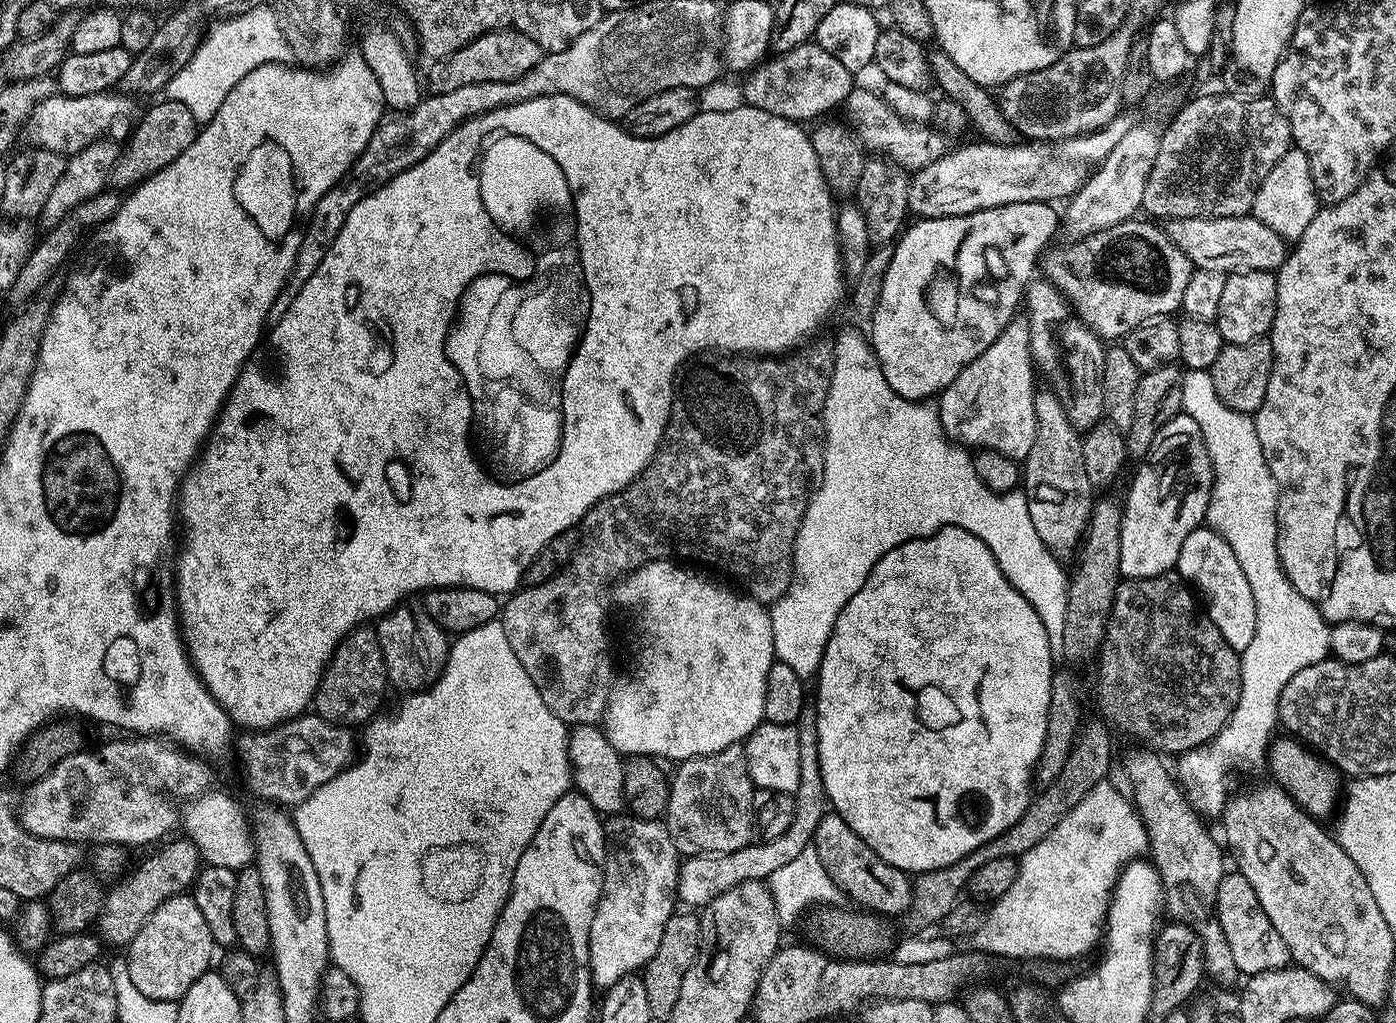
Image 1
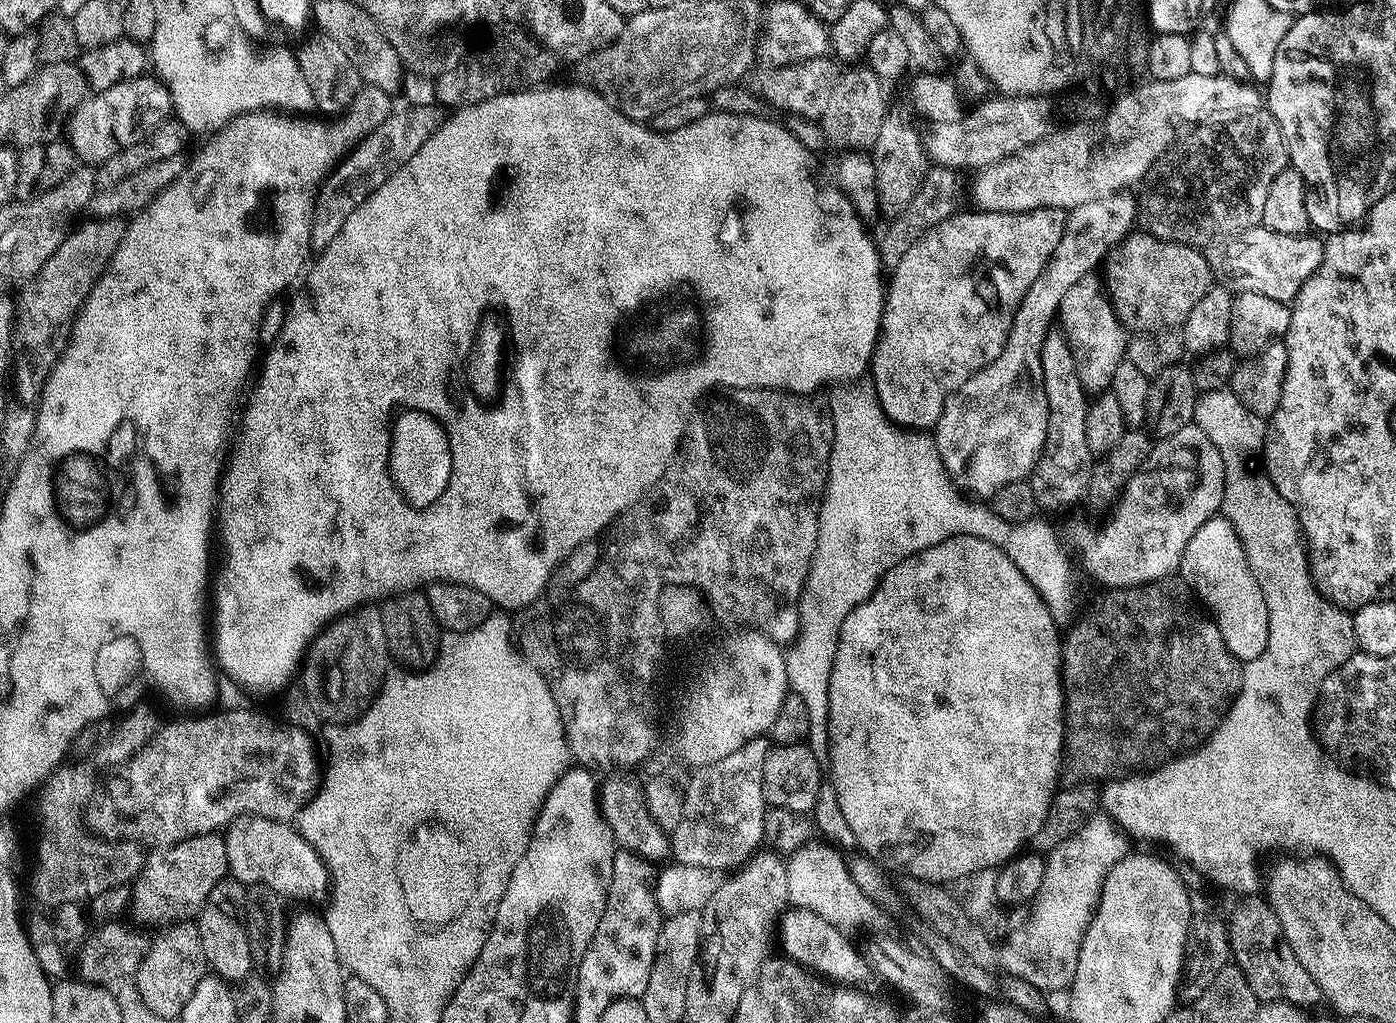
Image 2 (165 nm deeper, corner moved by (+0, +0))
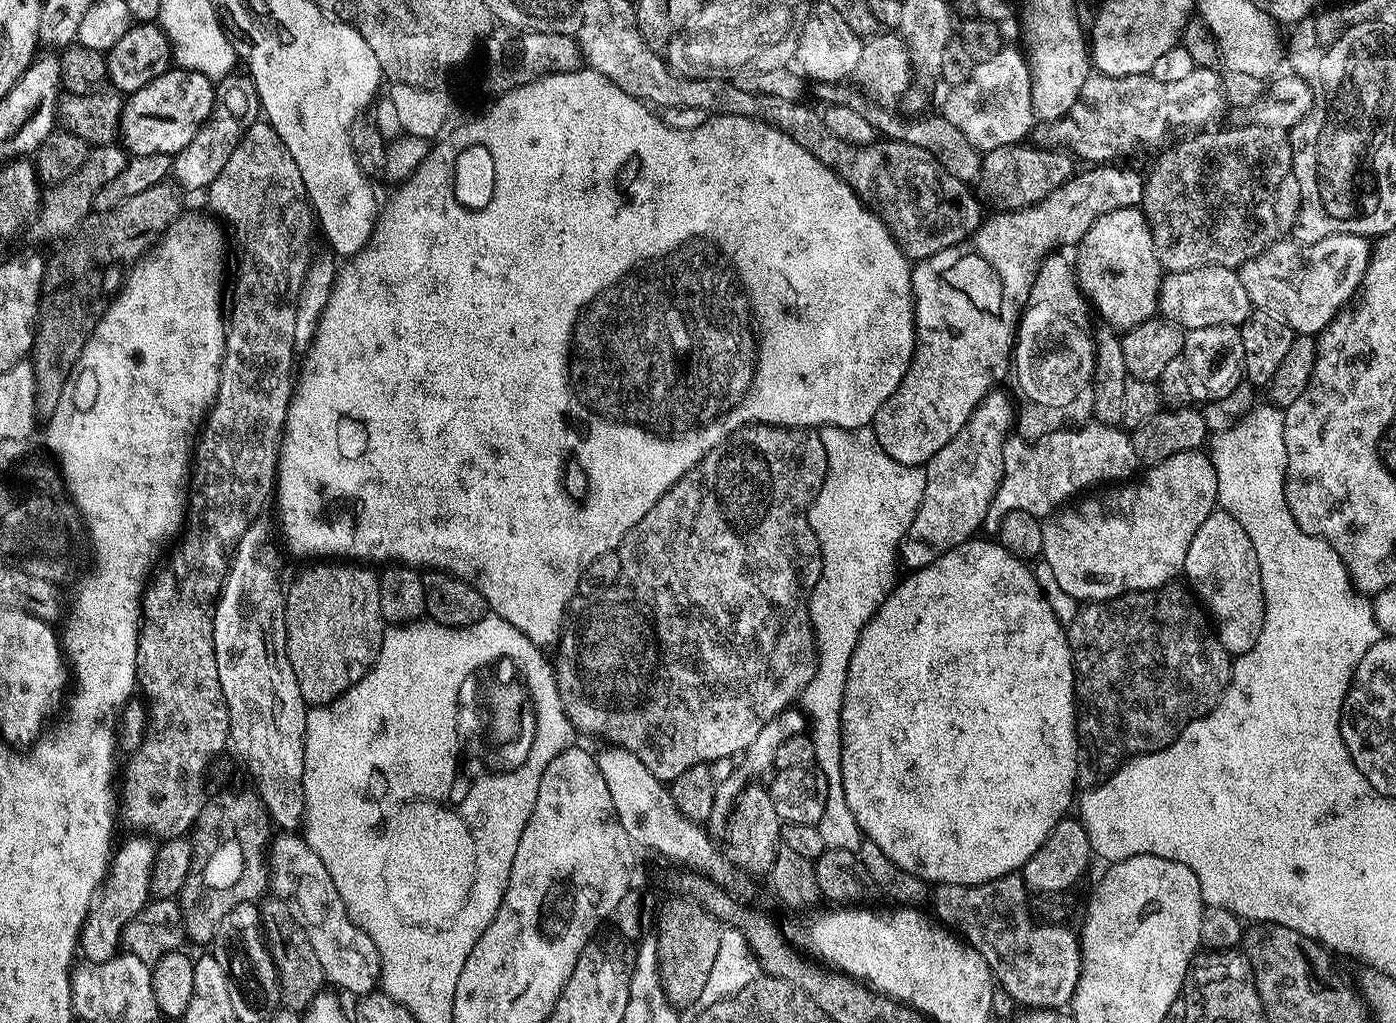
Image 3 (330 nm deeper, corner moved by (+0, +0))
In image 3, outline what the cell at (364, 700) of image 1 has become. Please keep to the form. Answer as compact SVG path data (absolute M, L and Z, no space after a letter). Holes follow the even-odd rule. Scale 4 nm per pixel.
M340 566L344 568L310 568L302 573L293 584L292 589L286 592L287 608L285 610L286 622L286 650L289 652L290 665L298 680L298 687L301 690L302 698L308 706L319 706L331 704L339 698L346 690L350 690L360 679L363 678L374 667L378 654L382 650L382 642L386 631L386 621L382 614L380 605L380 577L371 567L368 566Z

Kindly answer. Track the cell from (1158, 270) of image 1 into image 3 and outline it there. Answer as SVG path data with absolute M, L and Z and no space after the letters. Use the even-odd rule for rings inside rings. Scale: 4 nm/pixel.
M1204 262L1199 266L1169 271L1160 282L1159 315L1185 330L1214 324L1243 324L1250 311L1250 301L1237 269L1216 263L1220 262Z

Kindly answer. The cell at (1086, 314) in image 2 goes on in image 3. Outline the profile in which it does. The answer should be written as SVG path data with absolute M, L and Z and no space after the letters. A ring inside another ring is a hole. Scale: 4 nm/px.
M1139 207L1115 208L1112 212L1100 213L1090 226L1090 230L1080 240L1075 252L1074 265L1080 290L1087 303L1094 309L1095 315L1097 312L1109 324L1105 324L1109 329L1127 330L1157 315L1162 269L1160 260L1156 257L1152 232Z

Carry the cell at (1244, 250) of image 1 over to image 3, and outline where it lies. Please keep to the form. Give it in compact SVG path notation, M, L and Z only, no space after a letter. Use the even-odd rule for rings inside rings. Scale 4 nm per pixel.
M1349 232L1327 236L1321 240L1301 243L1295 238L1277 239L1266 248L1261 248L1244 265L1239 265L1238 275L1249 301L1255 307L1267 308L1284 317L1292 326L1293 333L1315 337L1323 332L1329 321L1345 307L1348 299L1364 282L1370 259L1370 244L1365 237L1352 236Z

